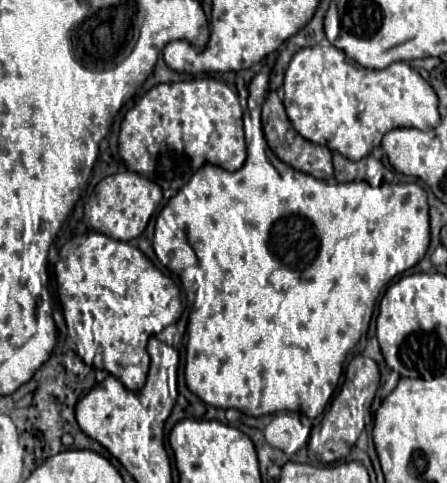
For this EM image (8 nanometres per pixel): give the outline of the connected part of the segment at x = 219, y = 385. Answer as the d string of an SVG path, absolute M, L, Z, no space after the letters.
M275 54L267 56L267 62L263 70L251 80L248 86L249 96L247 102L248 115L243 116L245 142L247 145L247 158L241 170L229 174L221 170L219 166L205 164L199 168L193 178L165 204L165 208L159 212L154 236L152 240L153 250L159 262L166 266L172 273L178 275L182 287L186 293L186 299L191 307L187 324L187 356L185 356L185 382L187 388L197 394L203 402L215 406L215 408L235 408L247 416L265 416L281 410L299 412L307 418L319 416L327 402L331 400L339 378L343 374L343 362L347 358L347 352L359 342L361 336L366 335L370 320L375 311L378 296L385 286L401 272L413 268L428 249L430 243L430 221L427 214L427 194L425 190L415 182L386 183L383 182L384 166L382 162L372 155L363 158L365 164L366 182L332 183L317 179L309 174L299 172L285 162L281 162L277 156L273 156L269 149L263 128L261 128L261 104L265 100L265 94L269 90L269 74L271 66L275 62Z

